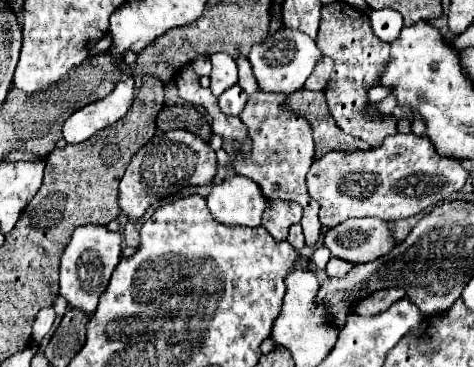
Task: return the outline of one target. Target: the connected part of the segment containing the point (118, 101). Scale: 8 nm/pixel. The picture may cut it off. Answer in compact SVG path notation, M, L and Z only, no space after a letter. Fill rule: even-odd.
M122 73L122 79L116 83L114 91L108 97L78 109L66 119L62 127L66 143L72 143L72 145L82 143L90 139L96 131L108 125L114 125L130 109L132 95L134 95L134 79Z

